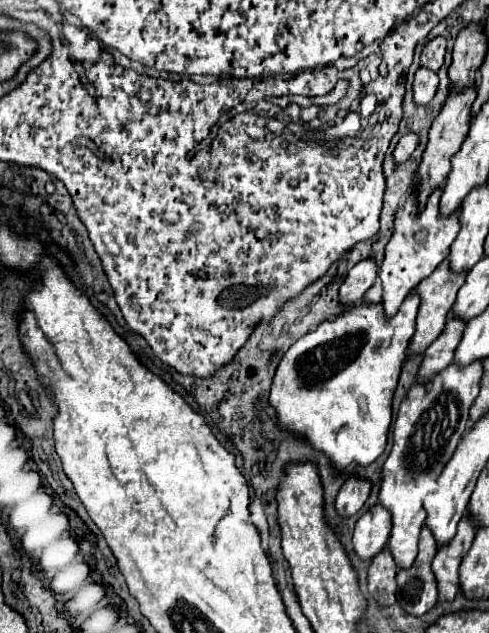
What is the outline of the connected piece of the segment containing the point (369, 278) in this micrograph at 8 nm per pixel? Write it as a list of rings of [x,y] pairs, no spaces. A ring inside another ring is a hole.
[[[374,260],[358,262],[346,276],[340,286],[340,306],[354,306],[354,302],[362,300],[364,292],[376,282],[378,268]]]

